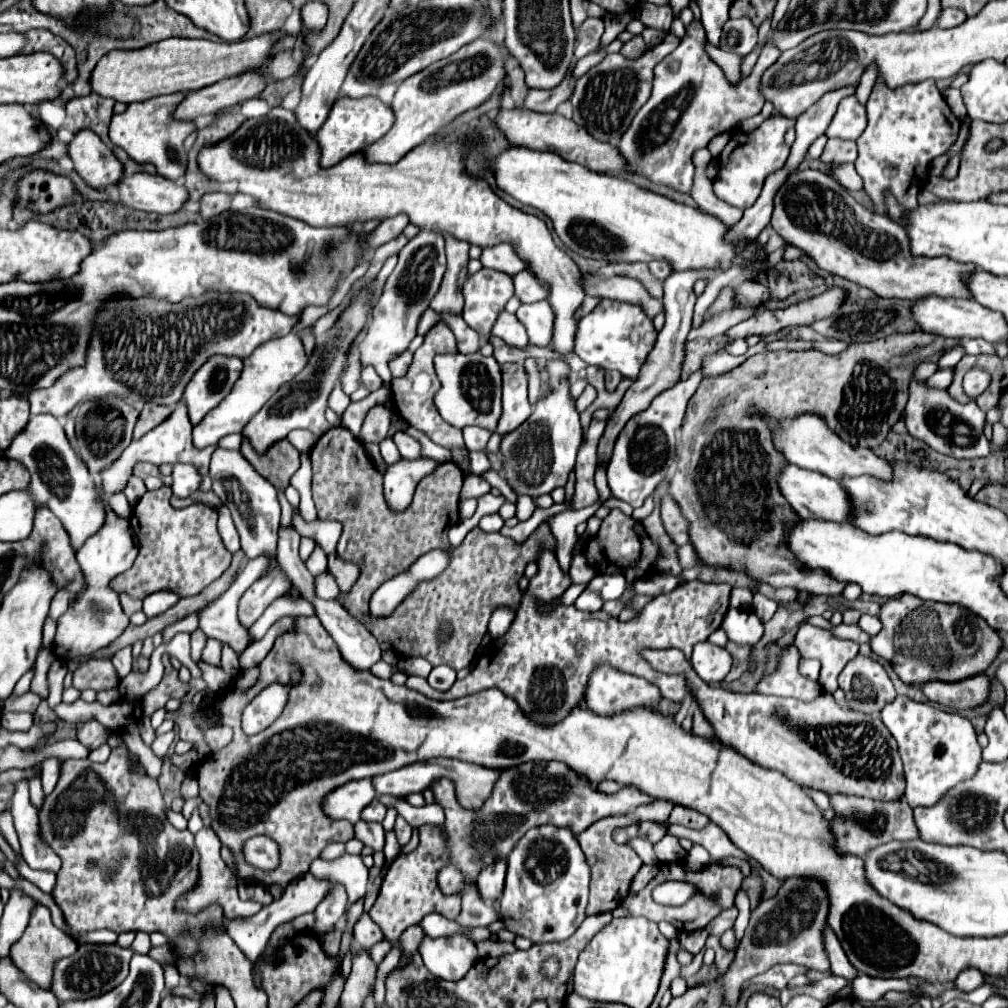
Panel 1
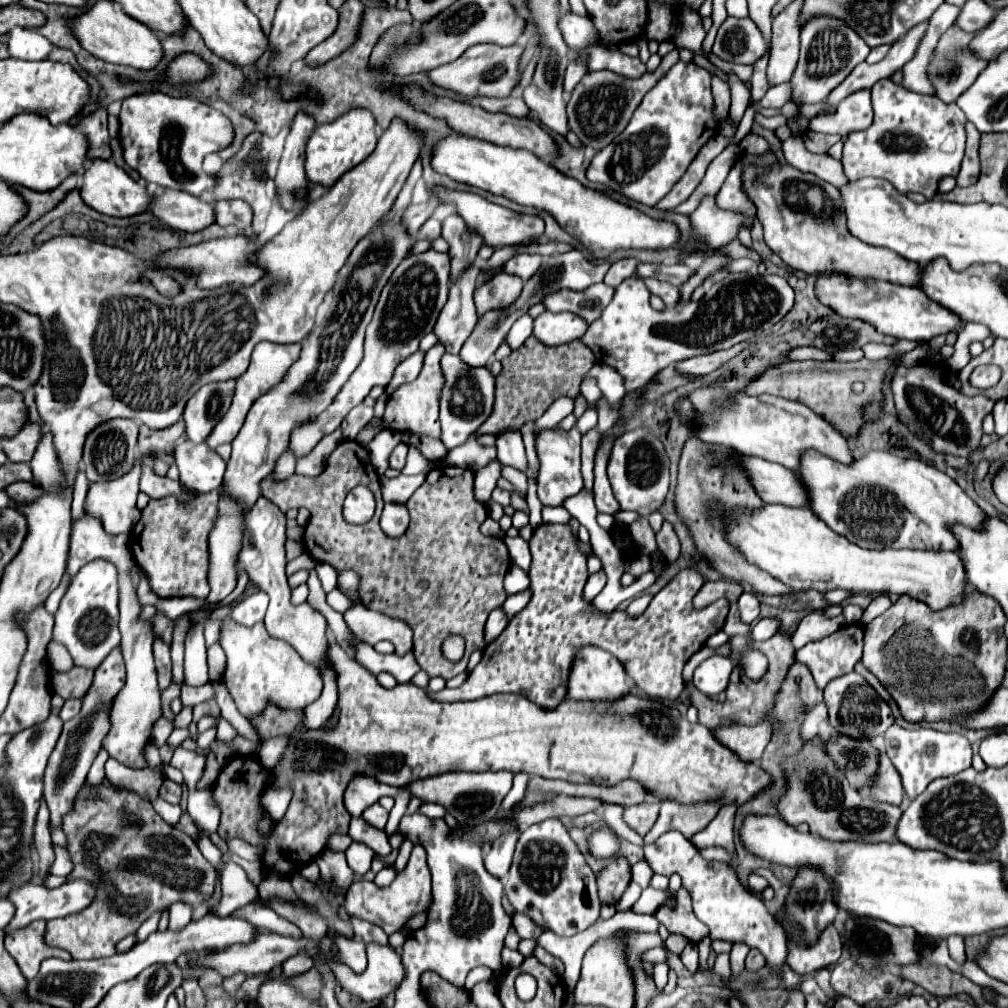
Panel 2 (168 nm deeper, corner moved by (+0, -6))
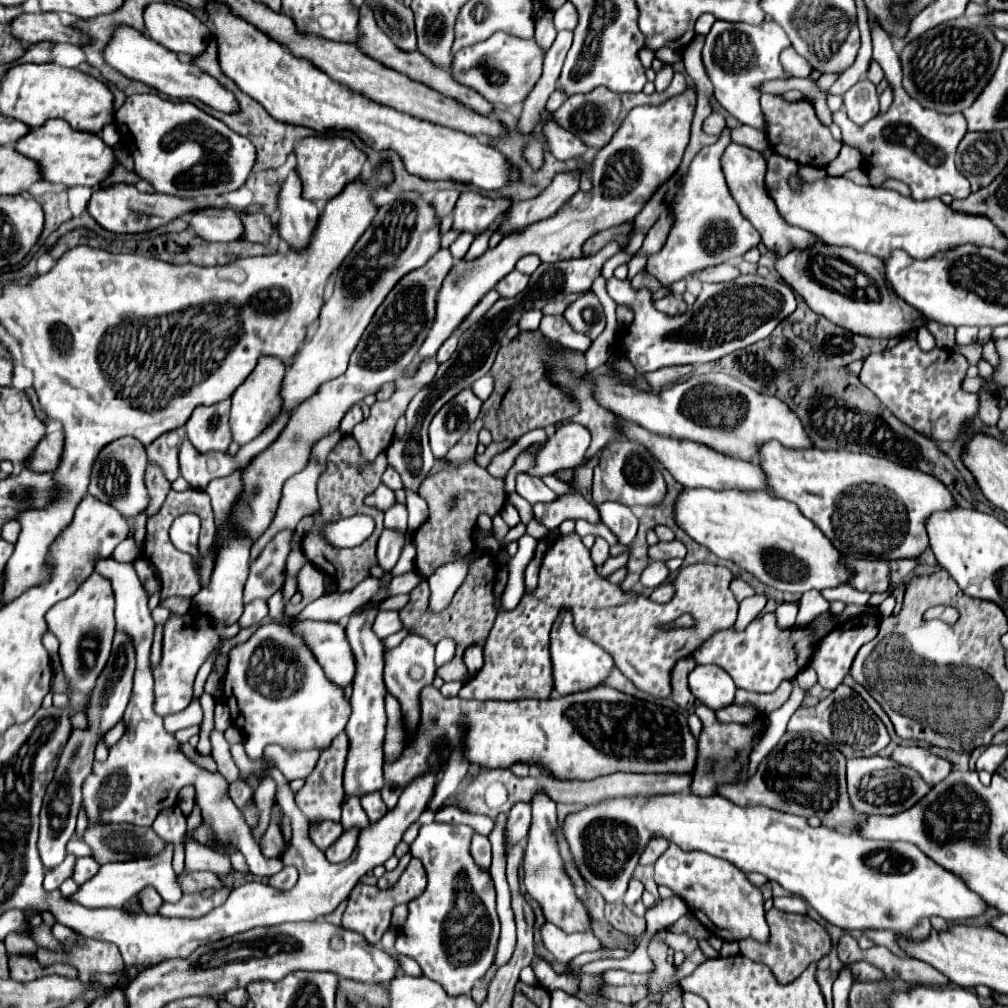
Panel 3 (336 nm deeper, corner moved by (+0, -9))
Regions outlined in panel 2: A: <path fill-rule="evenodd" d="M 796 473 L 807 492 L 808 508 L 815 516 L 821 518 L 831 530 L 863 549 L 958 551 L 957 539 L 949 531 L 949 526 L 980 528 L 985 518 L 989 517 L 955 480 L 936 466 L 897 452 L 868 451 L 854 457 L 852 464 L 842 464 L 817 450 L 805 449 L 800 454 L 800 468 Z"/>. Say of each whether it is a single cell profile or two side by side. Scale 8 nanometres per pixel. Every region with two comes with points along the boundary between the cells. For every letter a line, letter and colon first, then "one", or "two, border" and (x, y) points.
A: one

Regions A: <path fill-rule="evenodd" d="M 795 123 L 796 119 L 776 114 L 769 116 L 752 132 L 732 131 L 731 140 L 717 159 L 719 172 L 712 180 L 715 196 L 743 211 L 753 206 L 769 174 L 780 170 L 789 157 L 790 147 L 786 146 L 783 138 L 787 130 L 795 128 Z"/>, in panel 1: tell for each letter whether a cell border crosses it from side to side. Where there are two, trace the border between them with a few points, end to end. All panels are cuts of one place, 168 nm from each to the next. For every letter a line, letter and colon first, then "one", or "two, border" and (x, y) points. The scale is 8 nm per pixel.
A: one

